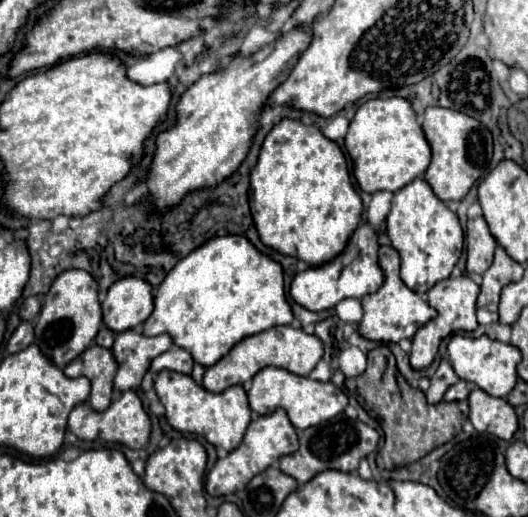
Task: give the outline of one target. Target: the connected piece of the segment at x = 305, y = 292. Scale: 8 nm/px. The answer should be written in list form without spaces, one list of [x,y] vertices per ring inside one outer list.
[[[360,222],[360,226],[350,236],[346,248],[332,258],[330,262],[324,262],[320,266],[306,268],[304,272],[298,272],[290,284],[290,296],[302,304],[308,310],[322,312],[334,308],[344,298],[362,298],[366,294],[372,294],[380,290],[384,284],[384,270],[378,264],[378,232],[370,222]]]

